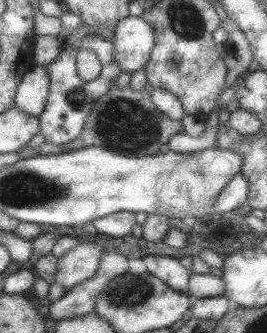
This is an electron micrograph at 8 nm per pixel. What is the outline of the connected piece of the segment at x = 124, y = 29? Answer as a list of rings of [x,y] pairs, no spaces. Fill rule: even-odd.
[[[125,16],[112,30],[114,61],[122,73],[134,73],[145,66],[154,46],[154,31],[144,19]]]

